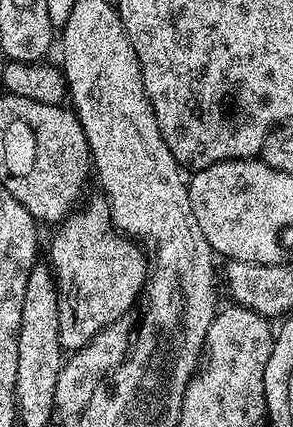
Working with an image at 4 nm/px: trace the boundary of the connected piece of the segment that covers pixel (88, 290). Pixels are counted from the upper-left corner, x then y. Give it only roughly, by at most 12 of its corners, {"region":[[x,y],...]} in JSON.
{"region":[[103,200],[49,248],[62,349],[126,317],[149,258]]}

